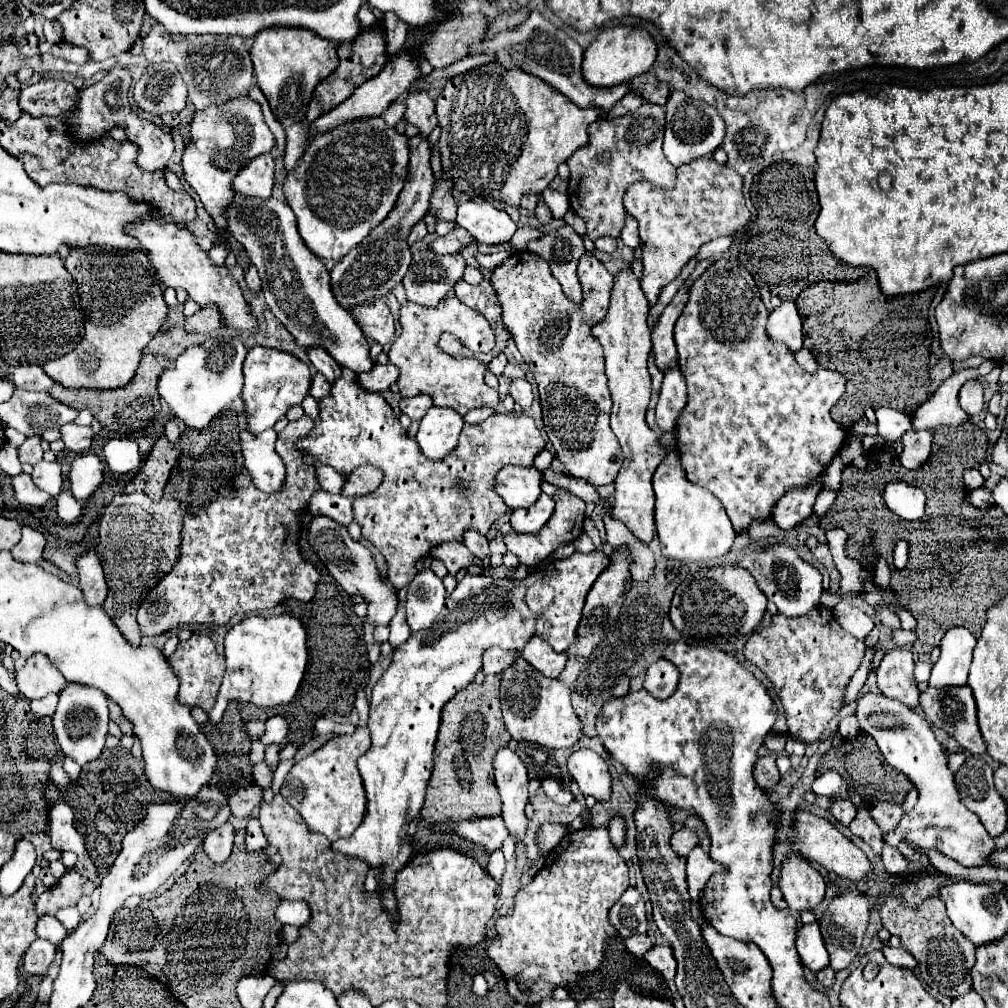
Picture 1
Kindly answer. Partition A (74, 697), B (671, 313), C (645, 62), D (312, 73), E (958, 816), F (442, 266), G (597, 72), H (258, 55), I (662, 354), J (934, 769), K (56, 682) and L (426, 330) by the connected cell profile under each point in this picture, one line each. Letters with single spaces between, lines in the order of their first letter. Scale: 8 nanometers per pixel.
A
B I
C G
D H
E J
F
K
L

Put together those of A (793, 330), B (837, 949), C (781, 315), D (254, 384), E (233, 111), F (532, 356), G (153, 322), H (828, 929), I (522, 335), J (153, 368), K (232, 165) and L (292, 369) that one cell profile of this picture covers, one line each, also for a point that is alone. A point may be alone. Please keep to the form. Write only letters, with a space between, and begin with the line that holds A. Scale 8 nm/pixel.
A C
B H
D L
E K
F I
G
J

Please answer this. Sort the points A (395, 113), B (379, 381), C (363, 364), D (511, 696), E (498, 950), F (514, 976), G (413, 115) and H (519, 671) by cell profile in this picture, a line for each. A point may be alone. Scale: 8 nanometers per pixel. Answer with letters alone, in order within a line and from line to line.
A
B
C
D H
E F
G

